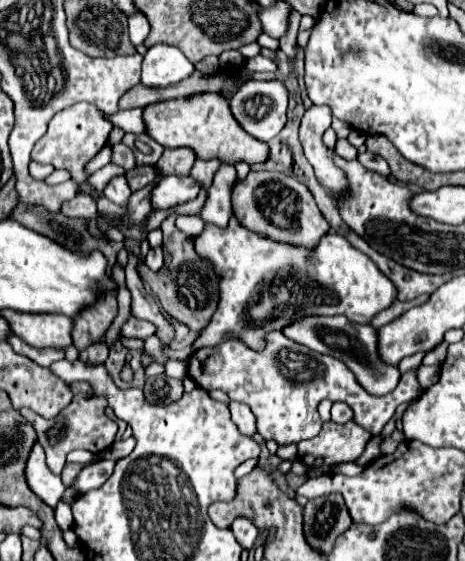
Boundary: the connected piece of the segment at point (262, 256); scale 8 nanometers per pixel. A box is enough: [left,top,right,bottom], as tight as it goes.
[194,215,396,351]

